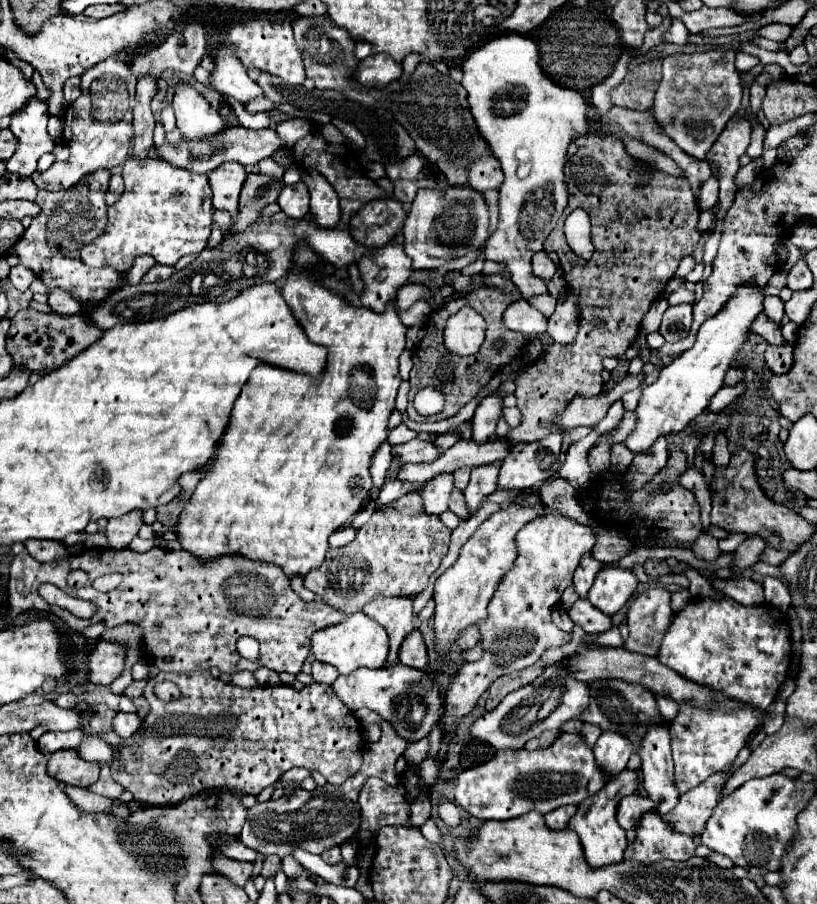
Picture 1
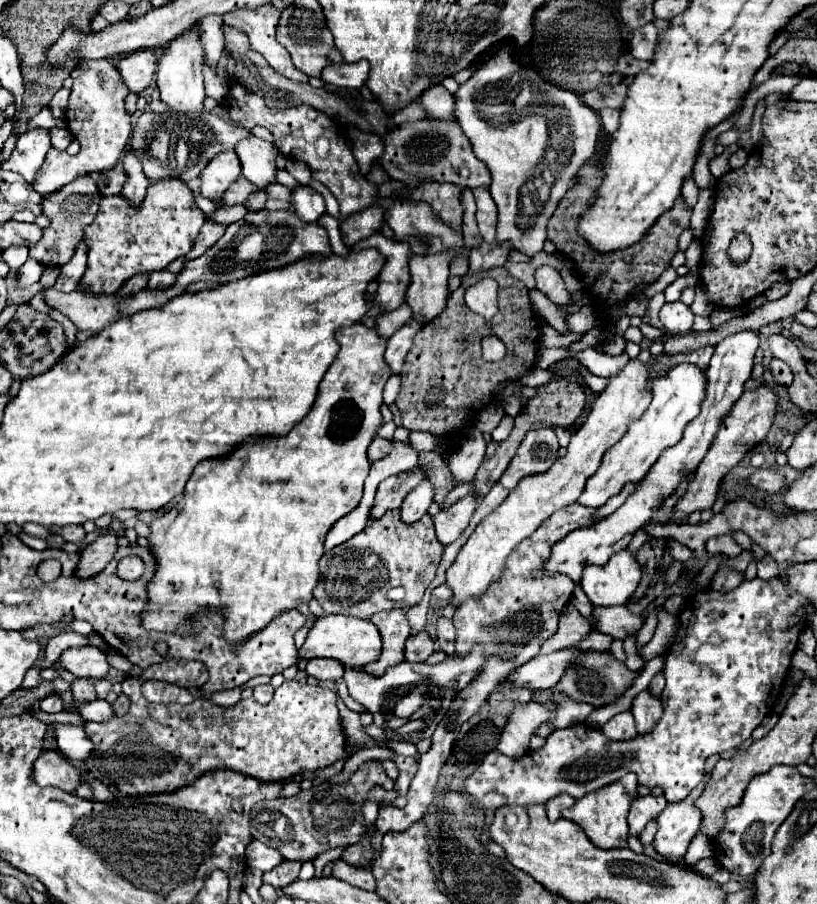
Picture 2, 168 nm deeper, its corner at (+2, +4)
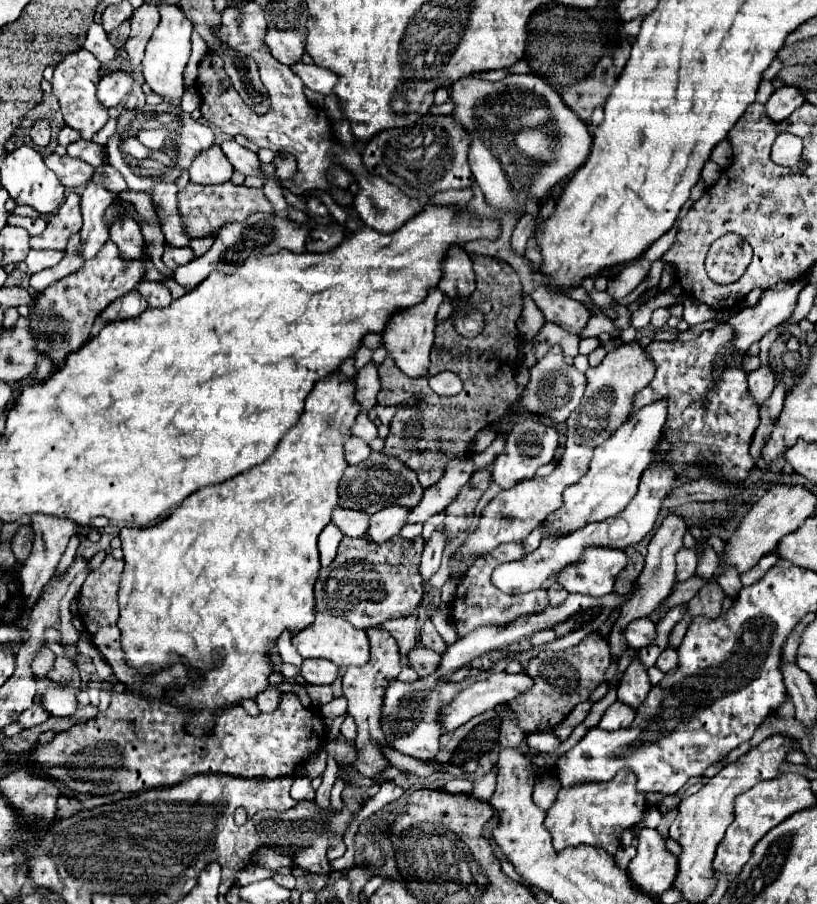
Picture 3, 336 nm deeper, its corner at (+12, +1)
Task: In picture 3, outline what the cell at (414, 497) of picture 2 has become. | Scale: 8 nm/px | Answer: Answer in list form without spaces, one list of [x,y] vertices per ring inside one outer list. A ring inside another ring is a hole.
[[[386,507],[370,517],[370,527],[366,533],[372,541],[384,543],[402,531],[406,525],[406,515],[410,515],[410,511],[412,509],[408,507]]]

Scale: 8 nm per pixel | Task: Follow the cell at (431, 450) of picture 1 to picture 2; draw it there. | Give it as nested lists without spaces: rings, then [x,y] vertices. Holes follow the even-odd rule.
[[[376,436],[376,438],[372,440],[372,444],[368,446],[368,460],[370,460],[370,462],[376,462],[376,460],[384,458],[384,456],[390,452],[390,448],[392,448],[392,442],[388,442],[386,438]]]

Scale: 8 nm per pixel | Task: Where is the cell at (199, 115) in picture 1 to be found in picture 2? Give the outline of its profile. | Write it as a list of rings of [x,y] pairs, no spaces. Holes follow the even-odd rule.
[[[196,24],[194,28],[188,28],[180,36],[176,36],[162,52],[158,58],[158,68],[156,68],[156,84],[160,88],[160,100],[166,102],[170,108],[180,110],[180,112],[202,112],[202,102],[206,98],[204,94],[204,84],[202,84],[202,58],[204,58],[204,48],[200,42],[200,26]]]

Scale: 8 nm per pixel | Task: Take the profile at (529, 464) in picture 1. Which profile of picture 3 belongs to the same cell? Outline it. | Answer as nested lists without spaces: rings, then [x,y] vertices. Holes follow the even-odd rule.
[[[532,419],[518,421],[506,439],[504,451],[494,459],[492,481],[498,483],[502,489],[510,489],[516,485],[516,481],[534,477],[538,467],[542,467],[554,459],[556,447],[558,447],[558,433],[552,427],[532,421]]]

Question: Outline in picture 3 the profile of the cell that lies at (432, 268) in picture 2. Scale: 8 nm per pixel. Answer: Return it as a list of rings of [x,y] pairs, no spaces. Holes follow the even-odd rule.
[[[432,287],[426,295],[426,299],[414,307],[394,311],[394,315],[388,319],[388,325],[384,329],[384,343],[386,349],[392,353],[396,365],[410,377],[420,377],[426,375],[426,369],[430,365],[430,349],[434,343],[434,327],[436,327],[436,311],[442,303],[444,295],[438,287]]]

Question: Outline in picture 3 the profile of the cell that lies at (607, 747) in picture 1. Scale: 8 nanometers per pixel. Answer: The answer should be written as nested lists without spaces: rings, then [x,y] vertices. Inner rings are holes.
[[[616,701],[614,705],[610,705],[606,709],[606,713],[602,715],[598,727],[604,731],[618,731],[624,727],[630,727],[630,723],[634,721],[634,711],[630,707],[624,707],[620,701]]]

